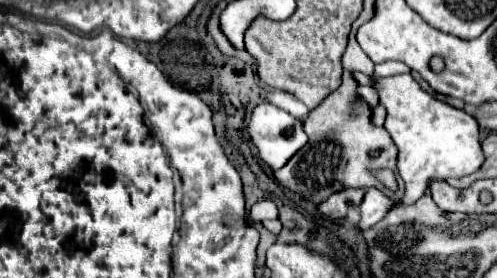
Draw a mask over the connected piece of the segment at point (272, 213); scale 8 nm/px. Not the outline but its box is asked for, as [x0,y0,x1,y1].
[248,199,278,223]

